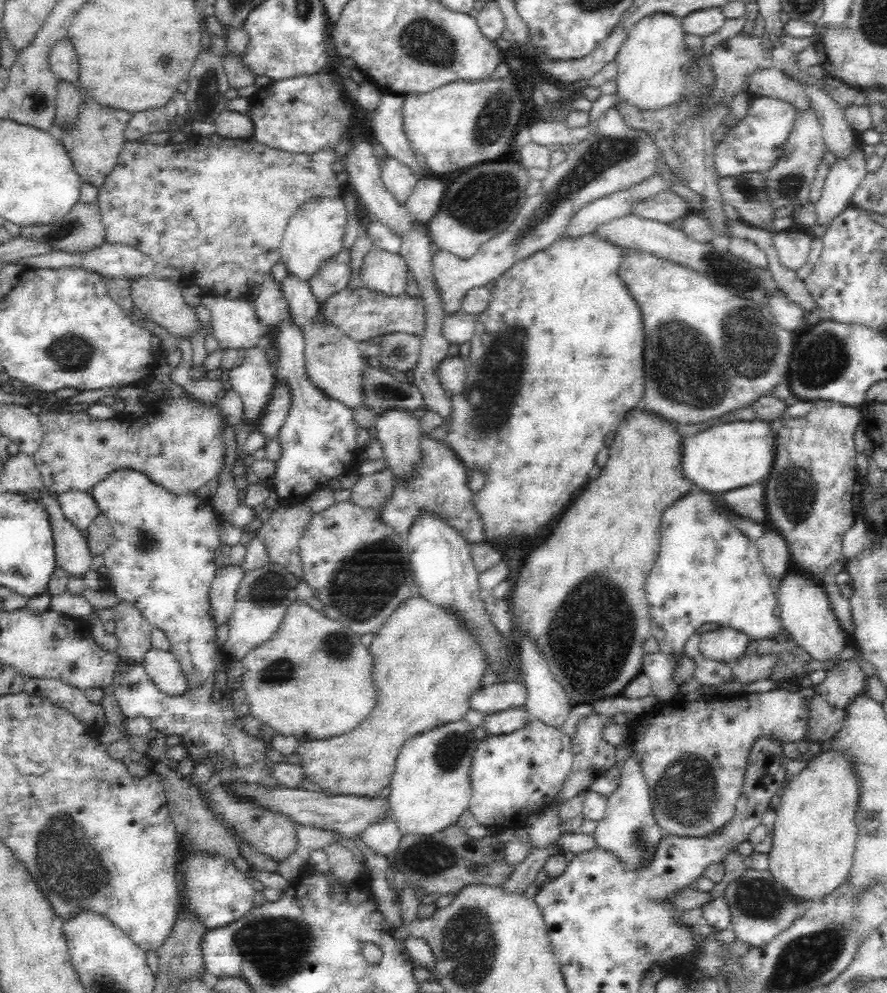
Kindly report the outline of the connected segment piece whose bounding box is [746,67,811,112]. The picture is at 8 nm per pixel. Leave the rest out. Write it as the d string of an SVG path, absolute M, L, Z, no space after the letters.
M774 67L756 70L746 76L746 88L748 93L757 94L758 97L768 96L785 100L794 105L797 112L806 112L811 108L810 97L804 84Z

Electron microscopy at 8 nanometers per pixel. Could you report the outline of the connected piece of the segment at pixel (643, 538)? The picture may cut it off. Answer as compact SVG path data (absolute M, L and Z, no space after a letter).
M640 406L638 410L632 410L630 414L626 414L626 418L620 422L620 428L616 432L616 440L610 446L610 460L608 464L602 468L600 476L590 480L584 490L572 500L572 504L568 506L568 510L562 514L562 518L558 520L558 524L550 530L550 533L544 538L544 542L540 542L528 556L526 562L522 562L515 589L511 594L509 607L511 610L511 619L513 620L513 630L515 636L525 634L529 636L531 641L536 645L537 650L546 661L548 668L553 673L554 679L566 691L571 703L578 704L594 704L597 699L614 697L620 695L622 690L629 683L641 675L642 659L644 649L642 644L649 638L651 634L650 615L648 612L647 600L645 597L645 582L648 573L656 562L660 550L660 518L663 512L677 501L680 497L693 490L695 487L688 478L683 474L682 469L682 441L684 436L678 435L674 423L648 412Z

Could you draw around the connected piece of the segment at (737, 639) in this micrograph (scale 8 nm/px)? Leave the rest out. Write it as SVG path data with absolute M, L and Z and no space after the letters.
M718 627L700 634L699 651L703 658L734 664L744 656L752 638L730 627Z

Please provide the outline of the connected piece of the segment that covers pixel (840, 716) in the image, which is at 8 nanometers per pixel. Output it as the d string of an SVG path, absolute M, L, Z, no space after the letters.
M817 692L809 700L807 742L823 742L838 732L843 725L845 710L826 702Z

